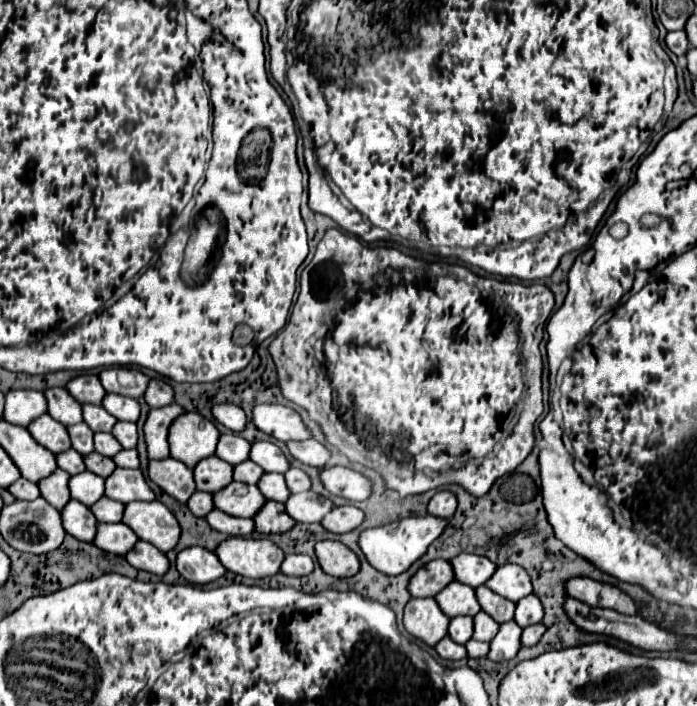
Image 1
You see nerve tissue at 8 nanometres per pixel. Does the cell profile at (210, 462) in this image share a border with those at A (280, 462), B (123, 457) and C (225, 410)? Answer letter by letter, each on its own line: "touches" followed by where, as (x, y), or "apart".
A: apart
B: apart
C: apart

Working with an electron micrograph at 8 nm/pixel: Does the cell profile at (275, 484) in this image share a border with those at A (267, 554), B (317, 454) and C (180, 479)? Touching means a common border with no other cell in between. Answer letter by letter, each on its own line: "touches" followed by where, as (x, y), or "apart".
A: apart
B: apart
C: apart

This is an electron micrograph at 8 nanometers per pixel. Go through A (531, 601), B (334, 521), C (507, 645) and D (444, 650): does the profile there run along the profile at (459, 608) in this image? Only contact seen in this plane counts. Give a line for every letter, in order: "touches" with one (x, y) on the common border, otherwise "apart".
A: apart
B: apart
C: apart
D: apart

